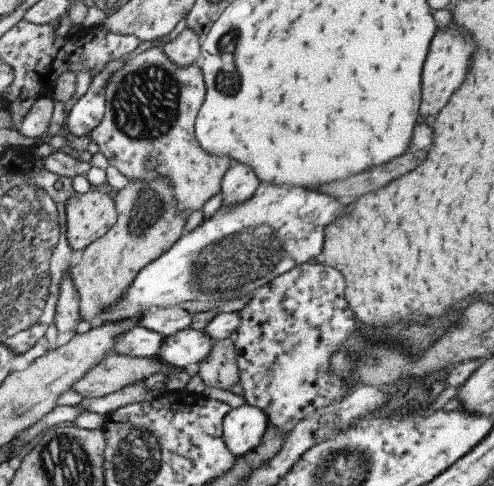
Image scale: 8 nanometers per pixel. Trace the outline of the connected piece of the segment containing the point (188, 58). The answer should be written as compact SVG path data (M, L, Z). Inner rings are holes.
M186 27L178 36L164 44L163 51L172 62L186 68L200 56L200 47L201 38L190 27Z

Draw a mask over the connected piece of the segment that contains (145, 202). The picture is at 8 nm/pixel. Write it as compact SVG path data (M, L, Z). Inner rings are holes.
M164 175L152 182L130 180L126 188L118 191L115 203L116 223L89 246L71 270L71 278L78 292L81 320L92 327L101 325L100 312L108 310L130 288L144 266L158 260L186 231L184 225L190 213L177 211L177 198L171 180Z

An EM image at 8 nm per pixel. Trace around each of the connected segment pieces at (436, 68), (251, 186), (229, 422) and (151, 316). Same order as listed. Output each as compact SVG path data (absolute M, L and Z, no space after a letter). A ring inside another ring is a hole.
M453 22L447 30L436 31L427 52L428 58L423 64L420 116L436 116L446 106L452 92L456 92L460 88L460 84L464 82L466 70L468 70L468 64L470 64L470 56L476 48L474 42L468 36L469 33L458 29Z
M238 161L232 162L221 180L222 207L226 205L228 208L230 205L247 201L260 183L251 166Z
M250 404L232 408L223 421L223 440L230 452L242 457L256 450L269 427L268 416Z
M152 308L143 313L139 326L168 337L188 329L192 319L193 315L182 308Z

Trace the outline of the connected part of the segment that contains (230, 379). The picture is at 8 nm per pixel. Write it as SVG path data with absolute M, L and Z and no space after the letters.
M218 340L210 350L208 358L200 362L198 376L206 387L230 390L240 382L240 372L236 361L237 351L232 340Z

